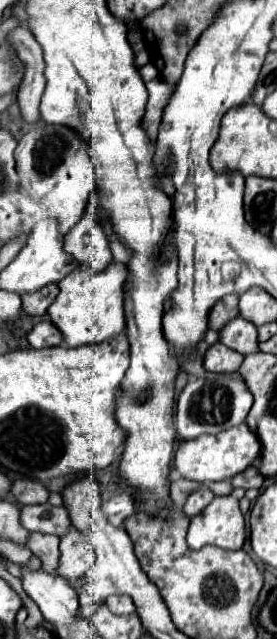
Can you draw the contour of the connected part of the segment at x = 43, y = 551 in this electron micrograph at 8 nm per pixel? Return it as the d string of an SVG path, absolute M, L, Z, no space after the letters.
M30 533L28 535L28 549L42 561L42 569L54 573L54 565L58 565L58 543L60 537L44 535L44 533Z

